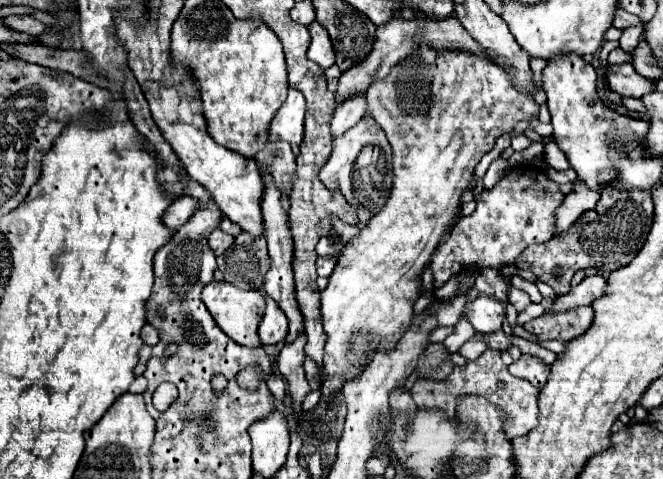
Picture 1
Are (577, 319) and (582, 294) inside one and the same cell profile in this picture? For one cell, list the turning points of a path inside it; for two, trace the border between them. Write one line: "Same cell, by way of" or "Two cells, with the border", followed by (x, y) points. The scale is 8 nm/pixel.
Two cells, with the border (547, 313), (566, 313), (584, 306), (591, 306)

